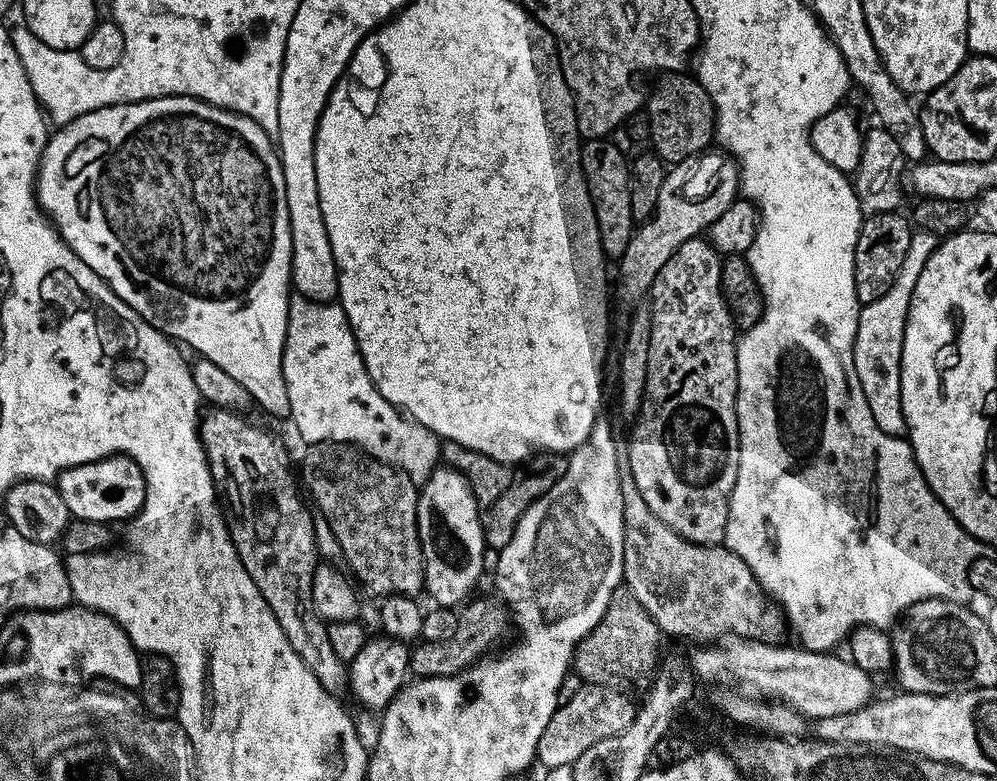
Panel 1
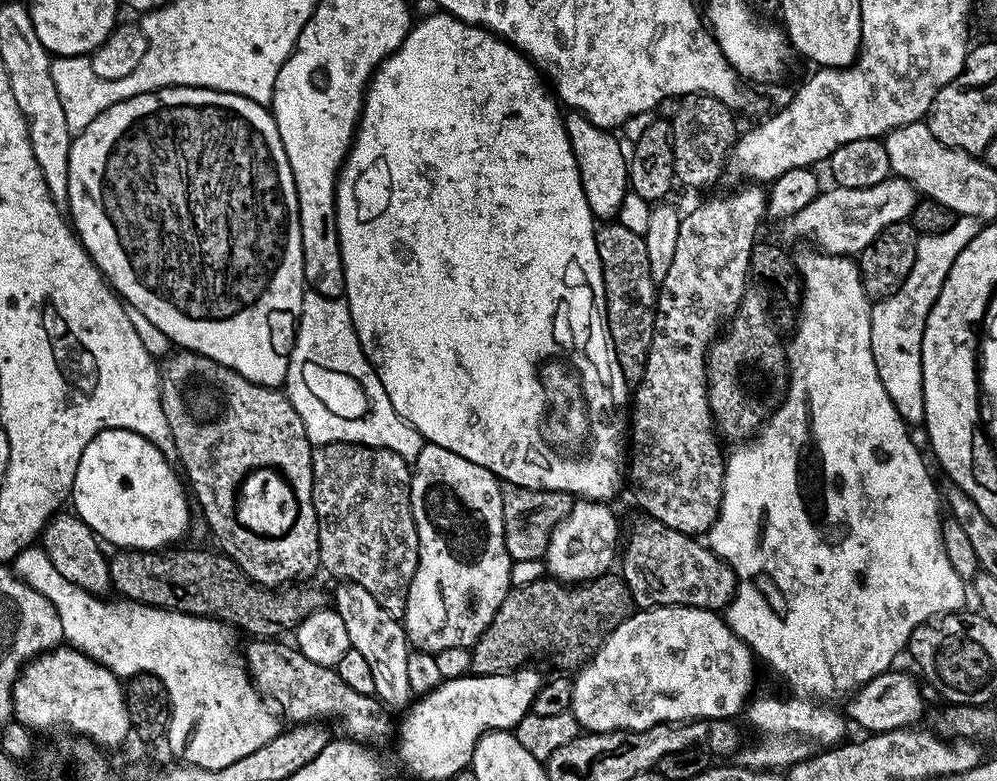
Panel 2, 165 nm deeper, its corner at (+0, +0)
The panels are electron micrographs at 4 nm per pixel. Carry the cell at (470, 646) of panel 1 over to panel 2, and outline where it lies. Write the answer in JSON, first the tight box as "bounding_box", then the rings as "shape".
{"bounding_box":[471,570,634,675],"shape":[[[609,570],[604,575],[599,576],[597,580],[586,580],[582,584],[573,584],[571,586],[555,579],[555,578],[541,578],[530,582],[526,586],[521,588],[512,588],[507,594],[506,598],[502,602],[502,606],[498,610],[498,614],[494,614],[494,618],[490,622],[490,626],[486,626],[486,630],[477,638],[476,643],[472,645],[471,651],[471,671],[475,675],[506,675],[507,672],[513,672],[516,669],[523,668],[529,663],[528,660],[532,655],[544,656],[548,655],[554,663],[560,667],[560,670],[568,670],[564,668],[572,668],[571,670],[579,670],[587,664],[588,659],[600,649],[600,643],[607,638],[608,633],[612,629],[618,627],[627,616],[631,616],[634,611],[634,605],[632,603],[632,595],[630,594],[630,586],[626,583],[623,575],[617,574],[615,571]]]}

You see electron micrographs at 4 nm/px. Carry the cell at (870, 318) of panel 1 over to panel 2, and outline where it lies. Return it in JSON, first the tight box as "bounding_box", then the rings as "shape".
{"bounding_box":[870,215,981,425],"shape":[[[957,215],[950,230],[920,236],[916,242],[914,266],[910,266],[906,282],[902,282],[894,294],[872,304],[870,350],[874,350],[874,366],[878,366],[878,378],[882,378],[882,386],[886,386],[890,402],[894,402],[894,410],[898,410],[909,425],[919,425],[926,410],[922,390],[922,334],[926,330],[926,318],[942,290],[942,282],[946,282],[946,274],[950,274],[950,266],[954,266],[954,258],[966,250],[970,238],[977,236],[981,227],[979,219]]]}

